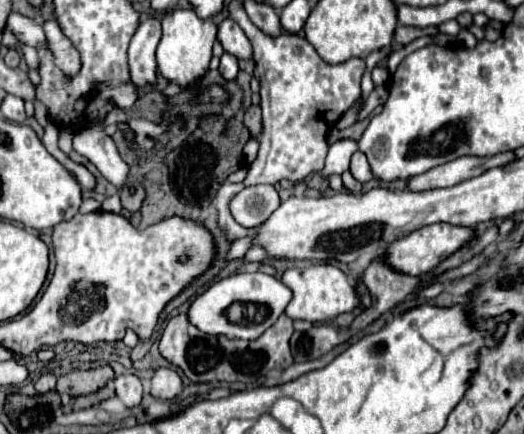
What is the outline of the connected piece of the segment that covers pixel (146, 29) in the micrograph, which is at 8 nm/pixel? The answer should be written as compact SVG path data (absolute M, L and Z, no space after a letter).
M145 19L139 23L127 51L131 83L141 89L147 85L157 85L157 61L155 49L161 39L161 21Z

